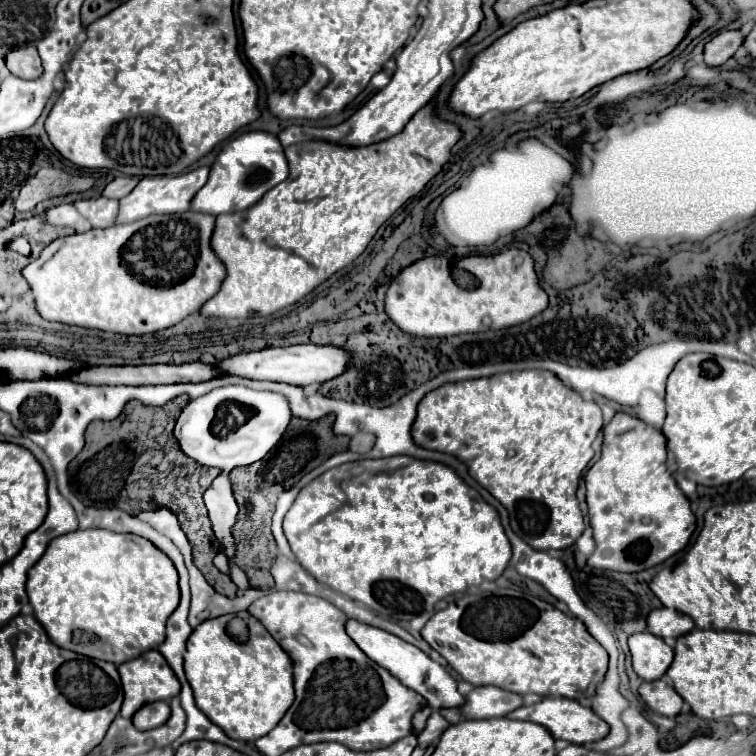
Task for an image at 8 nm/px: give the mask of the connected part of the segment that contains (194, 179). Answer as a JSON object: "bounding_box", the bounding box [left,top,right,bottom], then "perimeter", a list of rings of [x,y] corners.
{"bounding_box":[116,166,208,224],"perimeter":[[[200,166],[196,170],[178,174],[178,176],[144,176],[138,186],[120,200],[120,214],[116,224],[126,224],[126,222],[134,222],[140,218],[146,218],[150,214],[176,214],[176,212],[186,212],[190,208],[192,198],[196,196],[196,192],[206,184],[208,180],[208,166]]]}

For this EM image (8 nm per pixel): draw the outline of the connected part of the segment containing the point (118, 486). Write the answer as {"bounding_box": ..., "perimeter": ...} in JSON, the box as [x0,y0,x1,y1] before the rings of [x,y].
{"bounding_box":[68,394,238,598],"perimeter":[[[184,394],[176,396],[164,406],[146,406],[138,400],[132,400],[124,406],[122,414],[116,420],[92,422],[84,434],[86,436],[84,450],[70,462],[68,468],[70,484],[76,496],[86,506],[90,506],[92,502],[96,508],[112,506],[128,512],[128,496],[130,496],[134,498],[134,502],[138,502],[138,508],[142,510],[154,510],[158,506],[172,510],[192,544],[194,562],[204,574],[204,578],[208,578],[208,584],[220,594],[234,598],[238,588],[226,574],[222,574],[212,564],[212,558],[222,551],[222,546],[214,538],[208,520],[208,510],[202,498],[204,492],[210,488],[212,480],[220,474],[220,470],[200,466],[198,462],[182,454],[172,434],[174,422],[178,420],[188,400],[190,398]]]}

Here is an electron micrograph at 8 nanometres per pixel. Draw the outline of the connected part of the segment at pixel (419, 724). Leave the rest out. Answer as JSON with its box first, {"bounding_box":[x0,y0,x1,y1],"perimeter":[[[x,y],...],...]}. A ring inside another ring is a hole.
{"bounding_box":[412,706,431,733],"perimeter":[[[425,706],[424,708],[422,708],[414,714],[412,718],[412,726],[414,732],[420,733],[424,729],[426,721],[428,717],[431,715],[431,713],[431,708],[429,706]]]}

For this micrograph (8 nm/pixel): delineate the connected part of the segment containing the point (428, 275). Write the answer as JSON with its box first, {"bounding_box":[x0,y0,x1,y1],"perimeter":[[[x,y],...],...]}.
{"bounding_box":[386,248,548,338],"perimeter":[[[510,248],[496,256],[472,256],[462,260],[464,270],[478,278],[478,288],[466,290],[452,278],[446,258],[422,258],[404,268],[388,288],[386,314],[392,322],[412,336],[446,338],[486,330],[504,330],[532,320],[548,306],[548,296],[540,286],[534,260],[520,248]]]}

